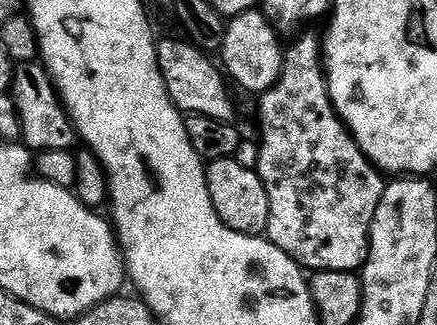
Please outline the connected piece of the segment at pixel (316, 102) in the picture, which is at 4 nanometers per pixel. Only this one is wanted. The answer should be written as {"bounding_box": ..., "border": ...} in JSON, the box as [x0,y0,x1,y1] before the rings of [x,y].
{"bounding_box":[257,33,385,273],"border":[[[306,33],[296,36],[293,41],[295,46],[286,50],[279,82],[258,98],[257,172],[269,195],[269,223],[265,236],[298,261],[304,270],[355,273],[367,259],[371,223],[385,188],[385,177],[363,156],[346,125],[339,120],[327,90],[320,38]]]}

